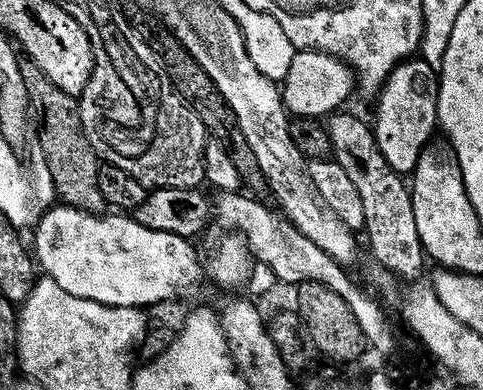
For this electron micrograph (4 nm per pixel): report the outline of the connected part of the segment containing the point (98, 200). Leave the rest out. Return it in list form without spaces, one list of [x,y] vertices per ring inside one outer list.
[[[22,58],[18,65],[33,119],[34,116],[38,119],[36,148],[43,152],[44,162],[47,163],[53,195],[70,208],[105,213],[108,205],[104,194],[100,194],[100,185],[96,183],[100,161],[84,134],[77,99],[64,94],[64,90],[60,90],[60,86],[56,86],[56,82],[52,82],[52,78],[48,78],[48,74],[36,66],[36,62]]]

